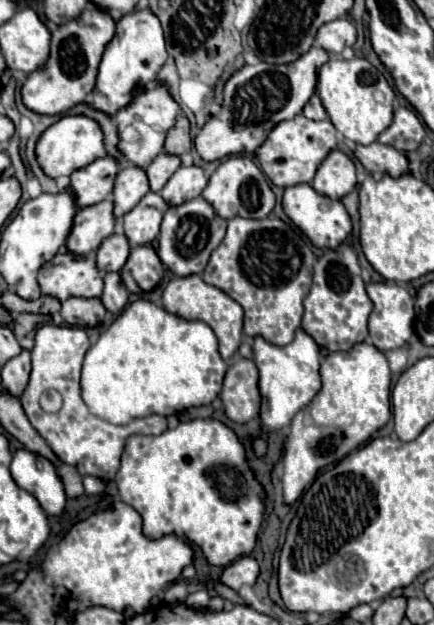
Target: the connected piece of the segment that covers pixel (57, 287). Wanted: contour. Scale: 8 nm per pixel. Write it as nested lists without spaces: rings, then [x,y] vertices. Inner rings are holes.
[[[59,252],[47,262],[37,276],[43,294],[65,302],[71,296],[99,298],[103,292],[103,276],[95,266],[95,258],[73,258],[69,252]]]

